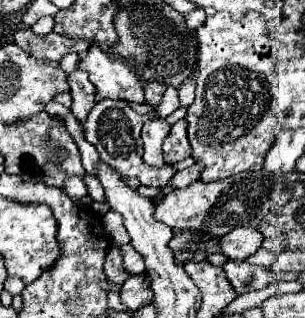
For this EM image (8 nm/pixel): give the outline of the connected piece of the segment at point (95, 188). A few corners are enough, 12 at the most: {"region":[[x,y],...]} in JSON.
{"region":[[89,172],[83,174],[89,196],[97,202],[105,202],[103,186]]}

